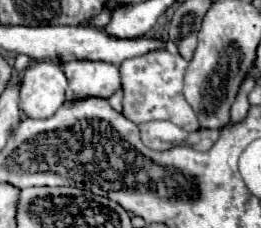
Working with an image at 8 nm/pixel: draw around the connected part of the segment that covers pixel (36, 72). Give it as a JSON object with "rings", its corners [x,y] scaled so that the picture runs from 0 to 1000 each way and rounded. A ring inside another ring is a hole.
{"rings":[[[126,272],[80,351],[80,482],[111,518],[188,518],[249,447],[257,342],[226,272]]]}

